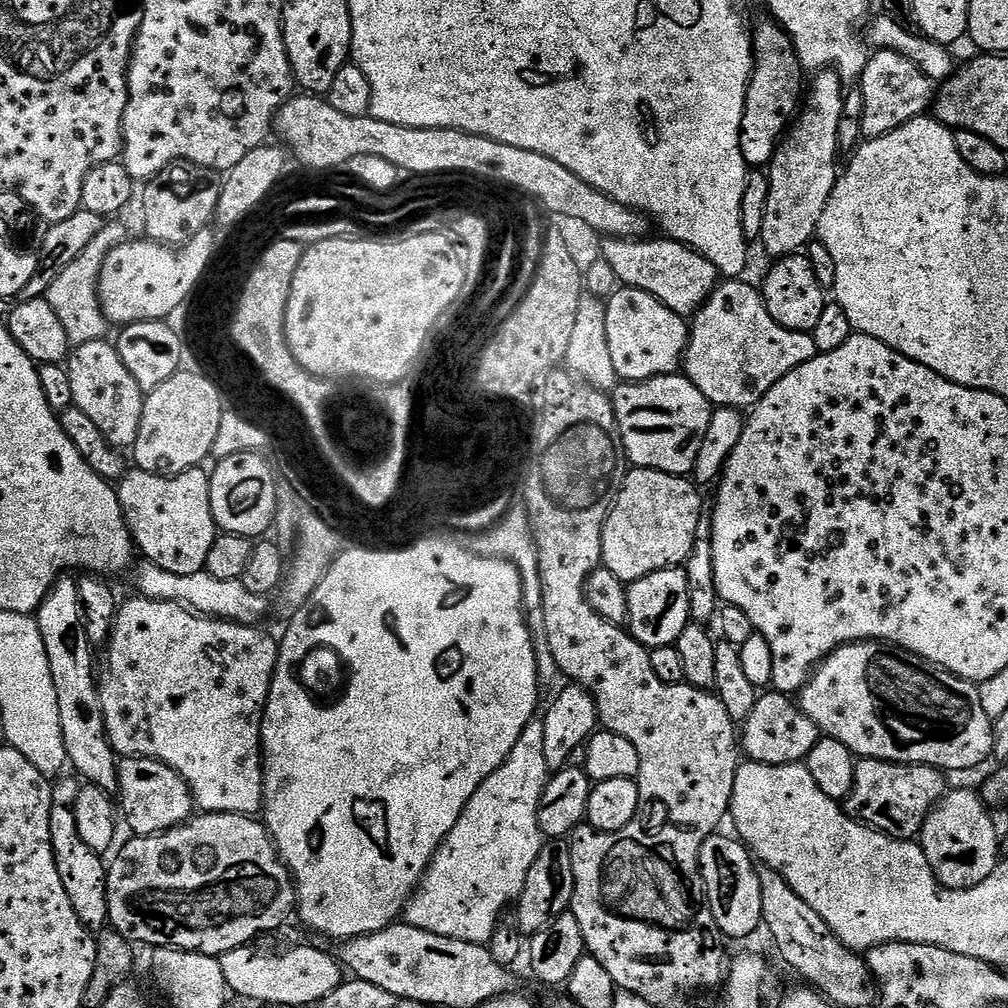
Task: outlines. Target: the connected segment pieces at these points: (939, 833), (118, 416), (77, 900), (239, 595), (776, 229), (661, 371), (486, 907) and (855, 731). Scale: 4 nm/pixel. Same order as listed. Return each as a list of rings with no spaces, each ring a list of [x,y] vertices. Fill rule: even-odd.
[[[960,788],[957,792],[949,791],[924,819],[918,843],[941,886],[969,888],[990,878],[1002,856],[1000,836],[991,815],[993,813],[979,791]]]
[[[105,338],[77,344],[68,353],[66,367],[70,374],[70,391],[74,393],[73,405],[102,430],[106,442],[121,450],[131,449],[142,426],[146,394],[138,382],[134,382],[130,370],[126,370],[115,343]]]
[[[76,778],[64,779],[57,779],[52,784],[50,842],[54,850],[54,862],[58,866],[58,878],[62,878],[66,898],[70,898],[70,906],[74,906],[74,914],[78,914],[78,918],[89,930],[100,930],[108,924],[106,860],[101,853],[90,850],[90,846],[82,842],[82,834],[78,834],[78,826],[74,822],[74,802],[81,790],[81,781]]]
[[[141,559],[132,570],[135,592],[139,597],[154,601],[174,601],[206,618],[231,620],[233,624],[255,627],[271,613],[273,599],[269,595],[253,594],[247,590],[243,579],[214,578],[208,571],[198,574],[170,574],[157,564]],[[139,564],[139,565],[138,565]]]
[[[821,70],[815,73],[806,99],[767,169],[770,198],[766,198],[766,218],[762,218],[759,243],[764,244],[772,258],[797,255],[813,243],[815,236],[812,235],[821,231],[826,202],[838,179],[838,124],[845,93],[845,81],[837,72]]]
[[[617,287],[606,300],[606,346],[617,377],[624,382],[671,376],[681,367],[688,348],[690,324],[646,290]]]
[[[533,718],[526,730],[522,730],[518,742],[514,742],[514,750],[510,750],[506,762],[502,762],[502,766],[498,766],[498,770],[494,770],[478,790],[474,790],[470,802],[466,802],[466,810],[462,810],[458,822],[454,822],[454,830],[446,834],[442,846],[424,871],[420,885],[404,907],[402,916],[410,926],[442,938],[485,946],[490,944],[492,935],[502,924],[500,915],[507,910],[508,903],[510,908],[513,902],[519,901],[526,886],[526,874],[530,874],[530,866],[534,866],[546,843],[544,831],[538,826],[538,802],[550,775],[546,766],[543,729],[543,719]]]
[[[862,640],[859,644],[836,648],[816,665],[808,683],[798,693],[798,703],[821,733],[841,740],[857,758],[888,760],[892,764],[925,764],[951,774],[976,768],[993,755],[994,722],[982,710],[979,687],[895,644]]]

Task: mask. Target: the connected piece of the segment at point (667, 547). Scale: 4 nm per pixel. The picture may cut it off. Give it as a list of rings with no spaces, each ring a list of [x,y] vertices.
[[[632,468],[629,473],[629,476],[627,473],[623,477],[615,493],[602,530],[603,567],[609,568],[625,585],[633,584],[638,578],[646,578],[646,574],[654,574],[658,570],[681,567],[694,546],[702,515],[701,489],[691,479],[649,468]]]

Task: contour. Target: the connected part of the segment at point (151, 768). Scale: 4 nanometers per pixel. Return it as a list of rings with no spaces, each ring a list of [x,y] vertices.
[[[125,756],[119,761],[116,770],[118,785],[118,808],[122,813],[122,820],[129,824],[131,830],[138,836],[157,836],[160,832],[169,832],[172,828],[188,823],[194,815],[194,801],[188,784],[170,766],[161,760],[151,760],[148,756]]]

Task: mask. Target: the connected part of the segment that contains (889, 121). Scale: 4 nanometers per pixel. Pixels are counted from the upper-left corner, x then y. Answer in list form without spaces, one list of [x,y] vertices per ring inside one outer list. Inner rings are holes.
[[[885,48],[873,51],[868,58],[858,81],[862,94],[863,111],[861,116],[861,134],[864,140],[873,140],[896,132],[903,124],[910,124],[914,118],[925,115],[934,104],[934,82],[910,58],[894,54],[894,50]]]

